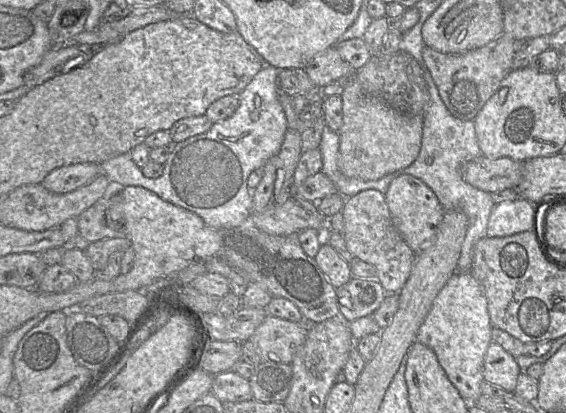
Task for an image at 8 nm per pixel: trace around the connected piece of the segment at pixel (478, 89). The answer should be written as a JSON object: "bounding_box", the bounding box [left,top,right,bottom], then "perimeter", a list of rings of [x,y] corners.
{"bounding_box":[422,33,515,120],"perimeter":[[[502,33],[487,45],[460,54],[445,54],[428,46],[422,50],[439,96],[450,114],[460,120],[473,120],[487,100],[498,89],[504,77],[512,71],[515,39]]]}

